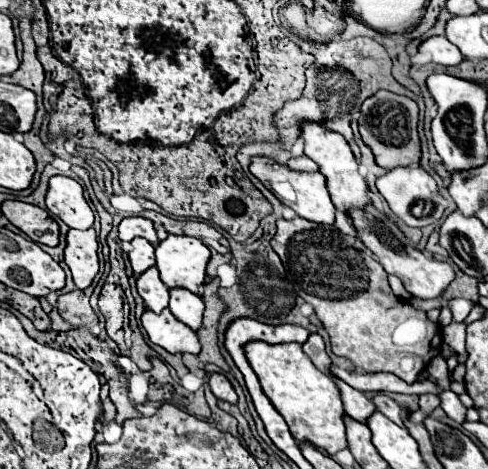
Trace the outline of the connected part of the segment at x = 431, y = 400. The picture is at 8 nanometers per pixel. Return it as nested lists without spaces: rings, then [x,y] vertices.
[[[438,393],[420,395],[420,409],[414,411],[410,417],[414,419],[414,423],[422,423],[424,417],[428,417],[438,405],[440,405],[440,395],[438,395]]]

